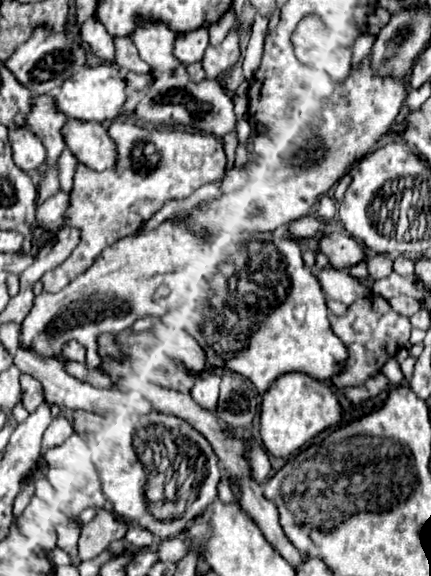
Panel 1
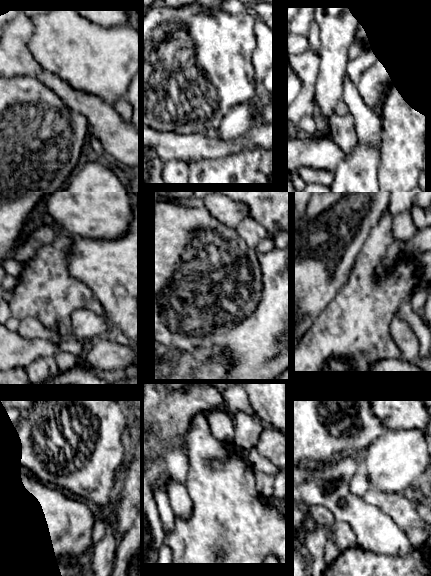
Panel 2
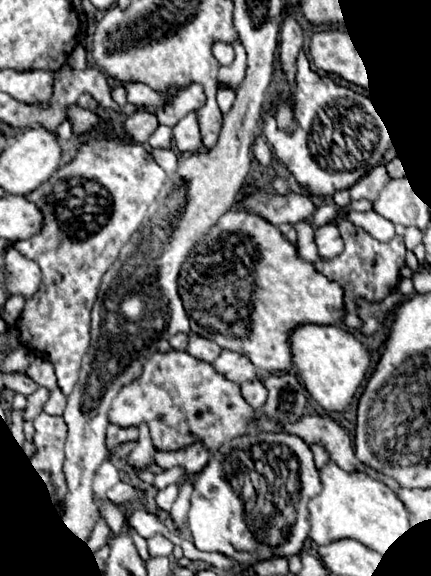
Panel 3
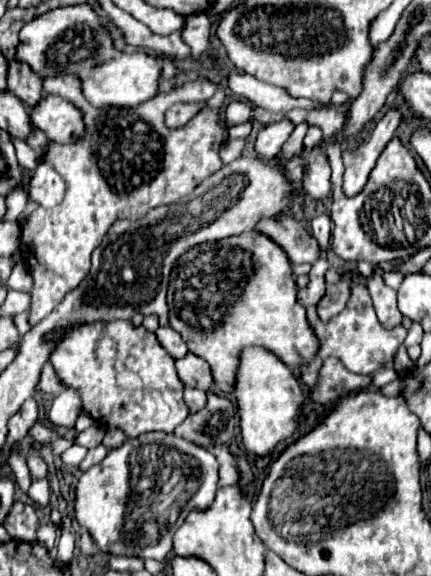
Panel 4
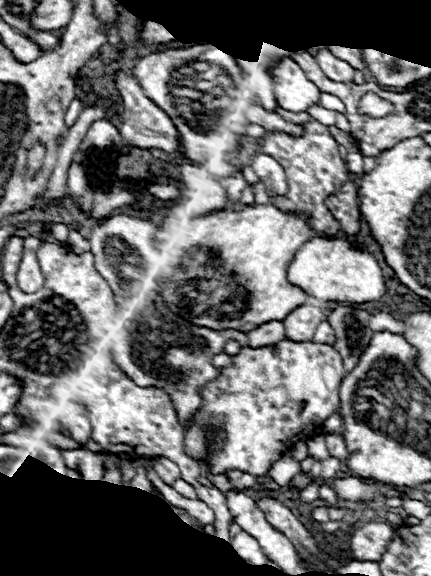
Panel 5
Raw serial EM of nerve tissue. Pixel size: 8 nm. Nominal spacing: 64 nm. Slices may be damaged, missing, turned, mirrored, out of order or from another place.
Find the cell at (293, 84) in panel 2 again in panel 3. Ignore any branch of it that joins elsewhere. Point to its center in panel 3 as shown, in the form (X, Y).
(166, 498)

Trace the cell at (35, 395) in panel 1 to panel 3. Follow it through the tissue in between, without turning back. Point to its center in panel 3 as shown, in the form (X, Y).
(108, 476)

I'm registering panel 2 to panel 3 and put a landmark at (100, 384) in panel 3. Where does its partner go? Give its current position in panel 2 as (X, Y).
(352, 204)

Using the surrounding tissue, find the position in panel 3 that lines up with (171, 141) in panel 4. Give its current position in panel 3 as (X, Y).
(107, 178)

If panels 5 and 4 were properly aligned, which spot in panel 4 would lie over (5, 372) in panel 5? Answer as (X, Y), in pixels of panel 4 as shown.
(74, 117)

